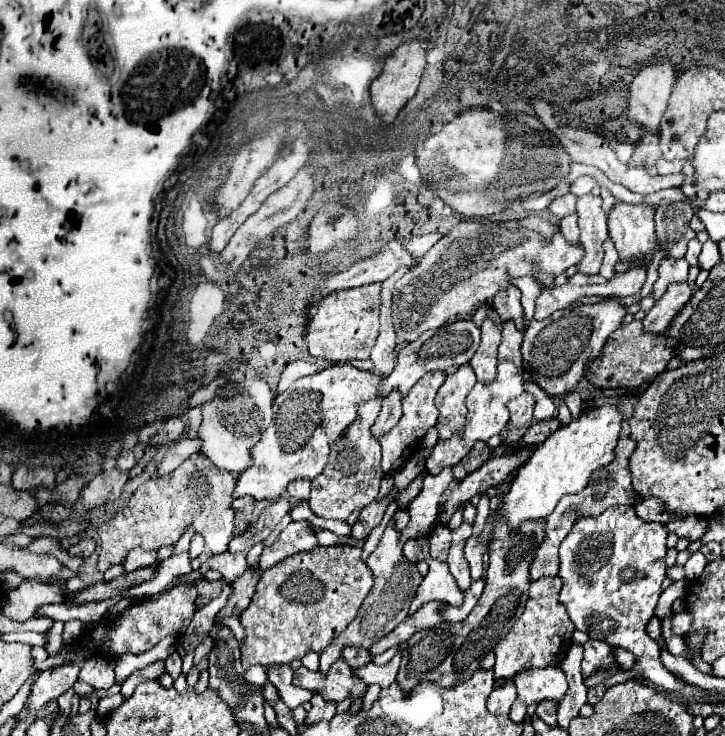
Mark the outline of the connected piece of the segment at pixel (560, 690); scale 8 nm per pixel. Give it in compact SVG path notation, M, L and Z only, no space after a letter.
M547 667L545 671L529 671L515 679L517 697L525 701L527 707L539 703L541 699L561 701L567 693L567 681L559 667Z

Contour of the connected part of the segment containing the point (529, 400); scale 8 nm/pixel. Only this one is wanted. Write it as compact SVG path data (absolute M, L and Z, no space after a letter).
M523 391L519 397L511 399L511 401L507 403L507 409L509 409L509 413L511 413L509 423L511 423L513 427L523 427L523 425L527 425L527 423L533 419L533 405L535 405L535 399L533 399L533 395L527 393L527 391Z

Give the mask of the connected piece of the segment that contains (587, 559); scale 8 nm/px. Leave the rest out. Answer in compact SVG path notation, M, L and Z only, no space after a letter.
M629 505L609 507L597 519L579 519L577 527L569 531L559 547L561 555L561 579L563 589L559 593L561 603L567 607L567 613L575 627L587 633L591 639L601 639L607 645L617 645L635 655L633 669L619 673L597 687L589 689L589 703L595 705L601 695L627 679L641 677L667 695L677 695L683 699L701 699L703 689L685 683L661 663L661 649L655 639L647 635L647 623L653 617L657 599L661 595L661 583L665 579L665 539L667 531L663 523L649 523L637 517L635 509Z

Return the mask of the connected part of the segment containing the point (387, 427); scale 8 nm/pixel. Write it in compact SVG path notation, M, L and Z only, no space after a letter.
M393 391L393 395L389 395L389 399L383 401L381 413L379 413L375 425L371 427L373 437L381 439L385 433L389 433L393 429L393 425L397 425L399 419L401 419L401 395L397 395L397 391Z

